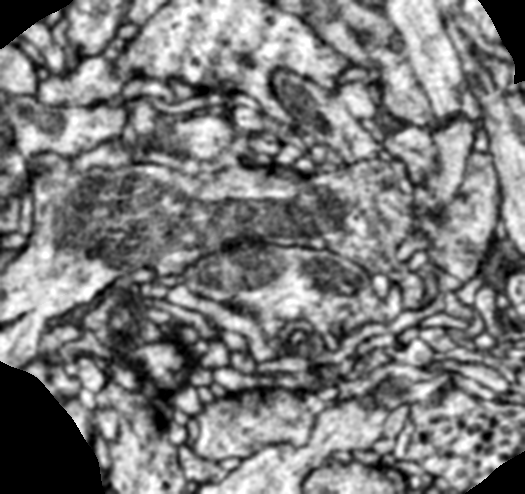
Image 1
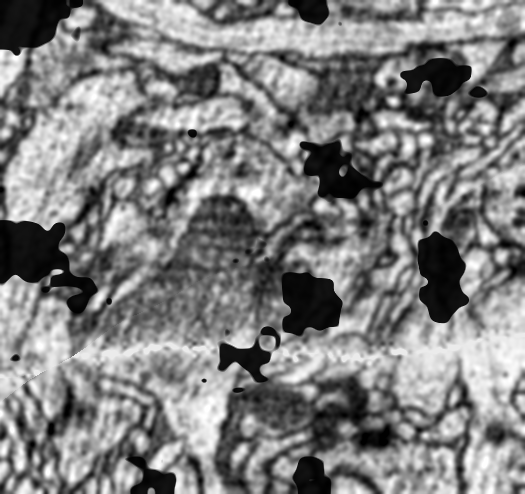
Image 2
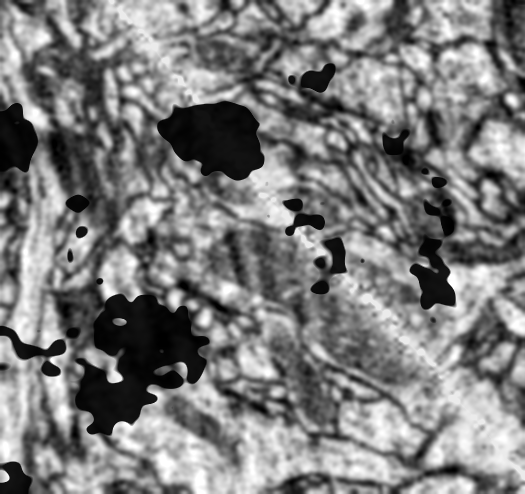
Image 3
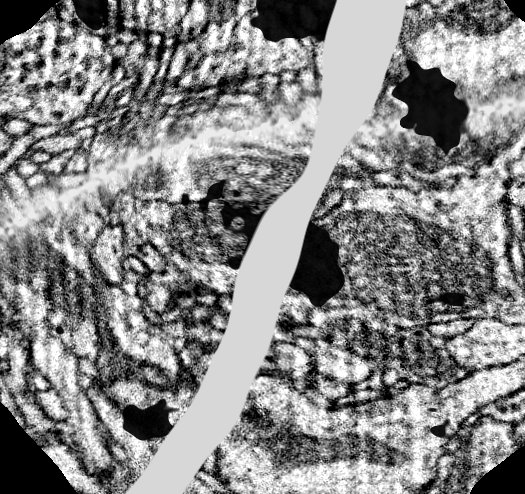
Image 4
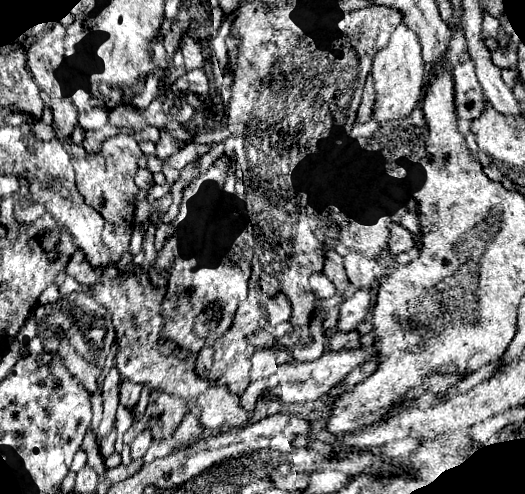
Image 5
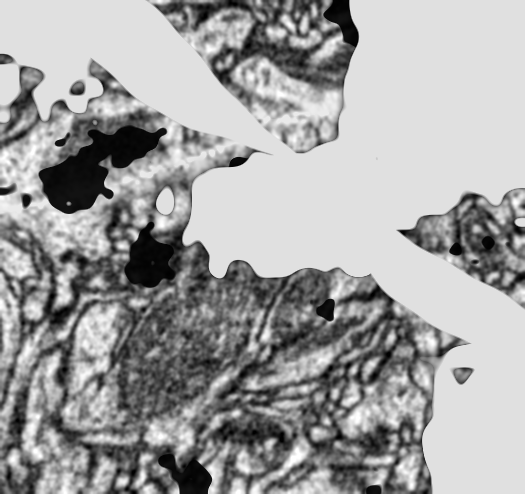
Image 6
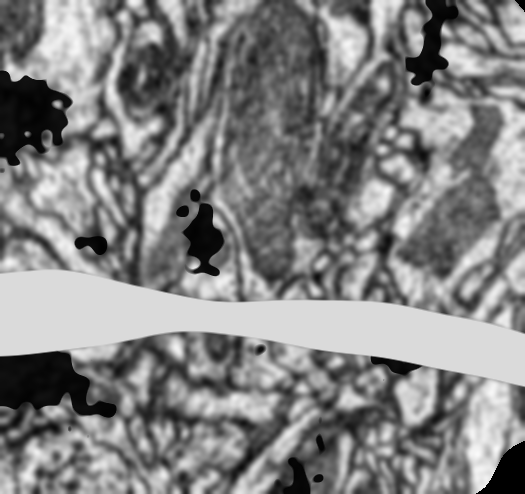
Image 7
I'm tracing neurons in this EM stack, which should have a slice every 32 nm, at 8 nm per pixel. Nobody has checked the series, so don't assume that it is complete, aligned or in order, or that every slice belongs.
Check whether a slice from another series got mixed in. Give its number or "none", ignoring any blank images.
none

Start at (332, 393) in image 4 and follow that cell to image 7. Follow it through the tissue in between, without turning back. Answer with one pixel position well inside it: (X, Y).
(396, 165)

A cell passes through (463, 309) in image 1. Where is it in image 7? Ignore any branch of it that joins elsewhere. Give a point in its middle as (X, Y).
(205, 480)

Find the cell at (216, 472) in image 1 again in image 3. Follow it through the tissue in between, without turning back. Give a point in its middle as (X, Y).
(418, 59)

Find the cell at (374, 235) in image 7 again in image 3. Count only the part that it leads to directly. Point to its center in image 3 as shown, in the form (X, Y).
(218, 335)

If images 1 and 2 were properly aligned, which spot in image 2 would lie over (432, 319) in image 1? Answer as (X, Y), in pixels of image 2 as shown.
(375, 173)

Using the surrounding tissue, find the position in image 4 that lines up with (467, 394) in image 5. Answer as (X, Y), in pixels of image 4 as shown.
(212, 490)

